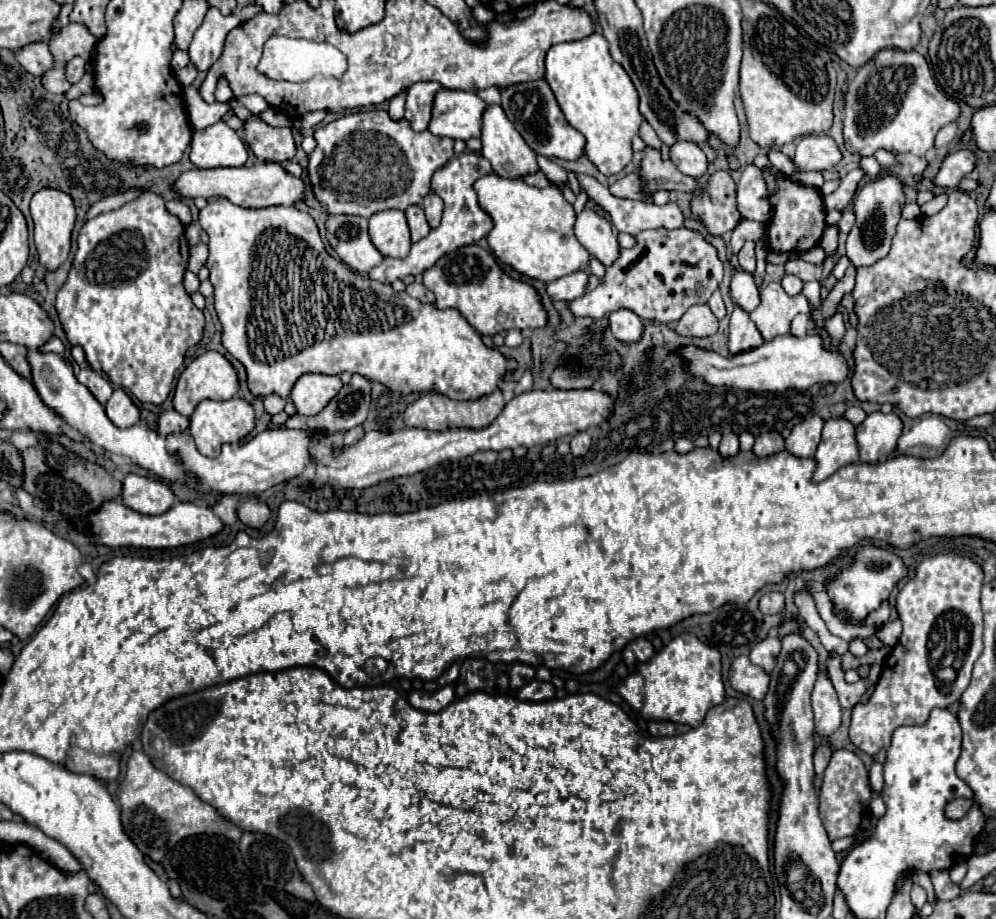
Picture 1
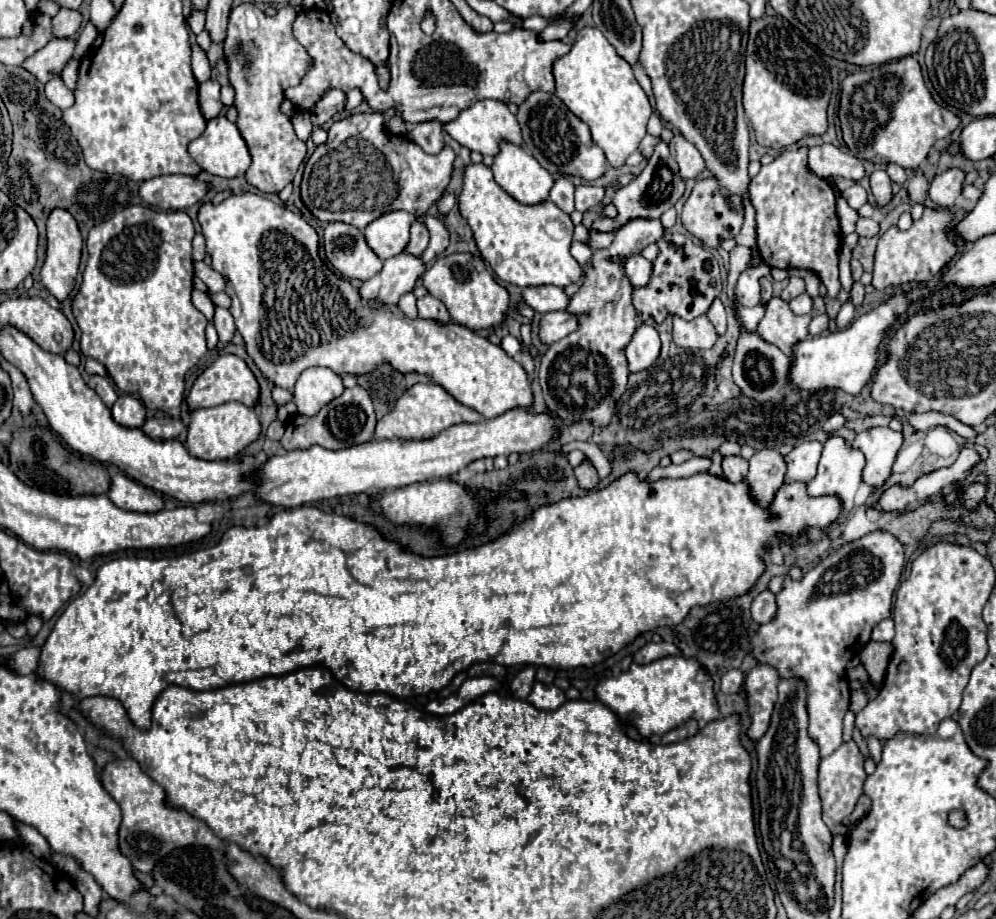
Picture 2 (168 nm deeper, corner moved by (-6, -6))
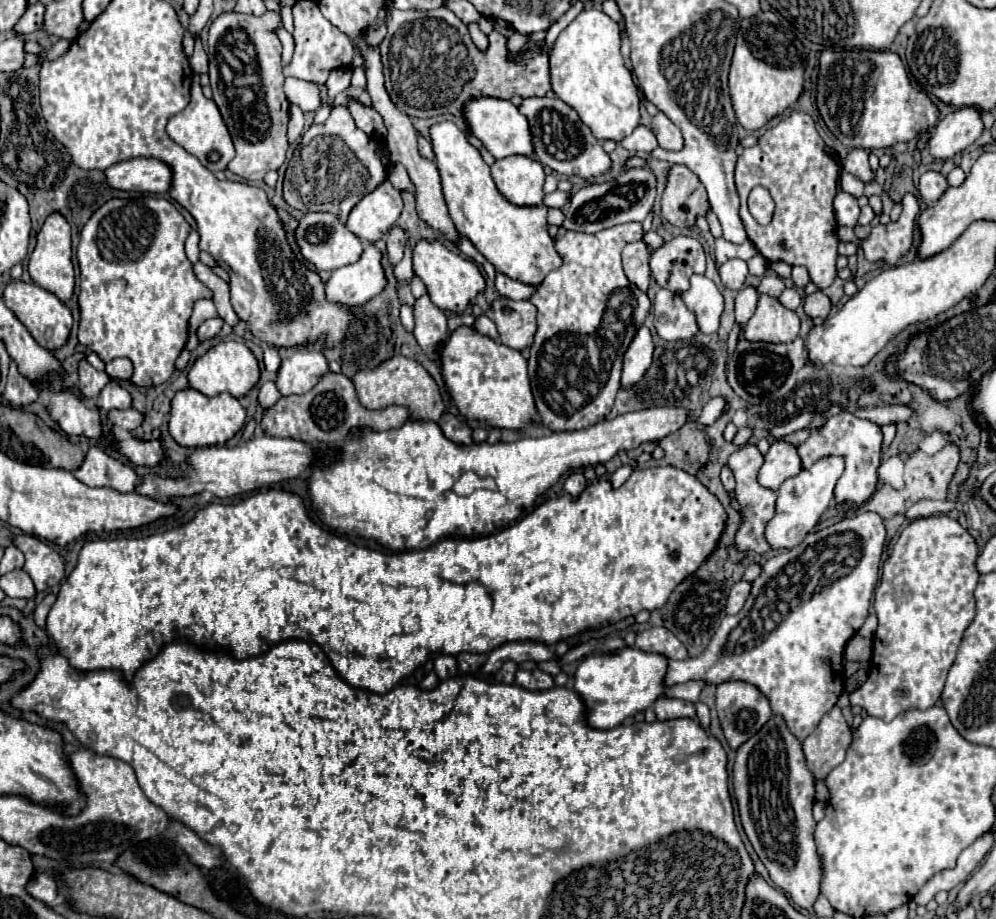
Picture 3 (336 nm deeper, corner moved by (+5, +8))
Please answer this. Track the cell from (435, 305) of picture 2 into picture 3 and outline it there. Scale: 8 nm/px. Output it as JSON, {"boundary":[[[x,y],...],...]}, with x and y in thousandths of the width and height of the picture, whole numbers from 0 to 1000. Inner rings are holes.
{"boundary":[[[425,320],[415,331],[415,344],[417,344],[415,363],[421,376],[433,392],[439,392],[439,376],[451,366],[447,339],[441,337],[429,320]]]}

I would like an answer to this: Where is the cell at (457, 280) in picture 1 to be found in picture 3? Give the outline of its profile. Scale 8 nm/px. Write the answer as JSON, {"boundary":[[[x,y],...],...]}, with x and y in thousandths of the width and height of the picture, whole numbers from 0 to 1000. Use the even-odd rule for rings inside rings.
{"boundary":[[[423,261],[415,270],[415,296],[425,305],[433,329],[445,339],[463,342],[471,331],[475,331],[477,322],[487,316],[487,303],[477,285],[465,281],[463,276],[451,272],[443,261]]]}

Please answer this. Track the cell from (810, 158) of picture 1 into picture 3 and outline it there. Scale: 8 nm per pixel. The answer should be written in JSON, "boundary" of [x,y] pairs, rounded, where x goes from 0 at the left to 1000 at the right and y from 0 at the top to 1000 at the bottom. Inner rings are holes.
{"boundary":[[[856,161],[850,165],[850,170],[846,172],[846,185],[864,194],[866,198],[879,194],[879,189],[870,176],[870,163],[866,163],[866,161]]]}

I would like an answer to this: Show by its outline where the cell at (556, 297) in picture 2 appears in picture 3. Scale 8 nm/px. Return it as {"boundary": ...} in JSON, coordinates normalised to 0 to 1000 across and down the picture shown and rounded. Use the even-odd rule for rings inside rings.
{"boundary":[[[499,296],[497,313],[503,318],[503,322],[507,322],[511,326],[531,326],[535,322],[535,318],[537,318],[537,311],[515,305],[515,303],[511,303],[511,300],[503,298],[503,296]]]}

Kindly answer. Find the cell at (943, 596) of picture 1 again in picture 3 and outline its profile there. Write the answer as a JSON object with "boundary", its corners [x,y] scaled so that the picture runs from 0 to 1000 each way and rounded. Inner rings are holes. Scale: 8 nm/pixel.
{"boundary":[[[953,561],[923,564],[905,579],[897,594],[897,603],[887,614],[885,633],[879,642],[877,662],[883,672],[883,683],[877,692],[872,738],[866,746],[852,755],[854,768],[864,768],[872,779],[881,779],[885,783],[897,783],[901,777],[913,773],[931,773],[945,760],[951,731],[959,720],[967,688],[979,672],[977,642],[983,631],[979,616],[981,605],[983,596],[977,583]]]}

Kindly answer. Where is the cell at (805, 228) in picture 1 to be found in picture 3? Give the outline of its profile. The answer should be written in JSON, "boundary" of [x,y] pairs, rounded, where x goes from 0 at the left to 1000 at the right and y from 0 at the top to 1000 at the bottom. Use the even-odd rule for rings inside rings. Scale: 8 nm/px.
{"boundary":[[[796,122],[780,137],[772,139],[756,161],[740,174],[738,200],[744,213],[744,239],[752,261],[760,274],[772,285],[786,283],[794,289],[804,287],[812,294],[814,307],[824,316],[834,311],[840,300],[840,242],[836,233],[836,215],[840,211],[842,178],[830,168],[824,148],[820,146],[818,133],[810,122]],[[766,202],[778,218],[778,235],[766,246],[750,229],[750,211],[754,205]]]}

